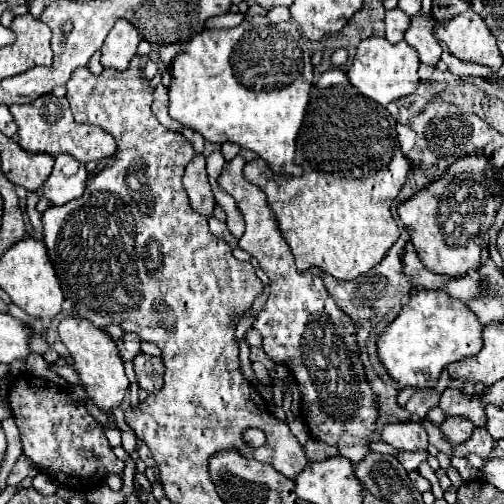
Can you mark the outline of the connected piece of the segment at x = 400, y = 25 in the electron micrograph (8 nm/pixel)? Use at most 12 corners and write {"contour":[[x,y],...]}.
{"contour":[[400,7],[386,11],[386,39],[400,43],[410,17]]}

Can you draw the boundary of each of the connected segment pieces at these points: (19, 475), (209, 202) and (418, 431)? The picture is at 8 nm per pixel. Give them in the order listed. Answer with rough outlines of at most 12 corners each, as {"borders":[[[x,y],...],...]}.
{"borders":[[[21,455],[8,475],[8,485],[18,485],[39,470]],[[196,155],[184,173],[192,209],[212,215],[216,199],[204,155]],[[422,419],[386,425],[382,441],[402,451],[428,447]]]}

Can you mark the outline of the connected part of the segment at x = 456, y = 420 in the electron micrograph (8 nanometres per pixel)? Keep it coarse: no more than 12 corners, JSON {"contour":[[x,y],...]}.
{"contour":[[446,417],[440,425],[452,445],[464,443],[474,425],[464,417]]}

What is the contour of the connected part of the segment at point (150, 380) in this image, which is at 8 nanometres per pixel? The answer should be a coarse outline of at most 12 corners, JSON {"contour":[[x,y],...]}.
{"contour":[[140,353],[134,371],[140,389],[162,389],[164,365],[160,357]]}

